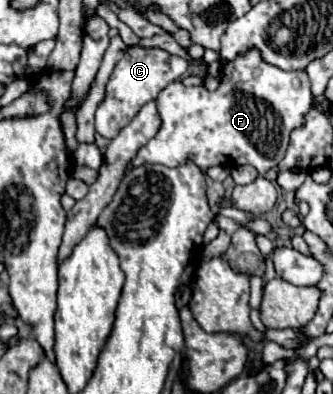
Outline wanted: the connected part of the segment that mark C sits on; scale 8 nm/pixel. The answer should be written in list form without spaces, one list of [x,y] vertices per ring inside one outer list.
[[[128,47],[126,55],[118,61],[108,87],[106,87],[106,99],[102,101],[102,105],[96,111],[96,131],[102,137],[114,139],[118,135],[118,131],[122,127],[126,127],[132,117],[140,111],[142,105],[146,105],[148,101],[154,101],[156,95],[172,81],[176,81],[178,77],[184,75],[184,71],[188,69],[188,61],[172,55],[164,49],[140,49],[140,47]]]

